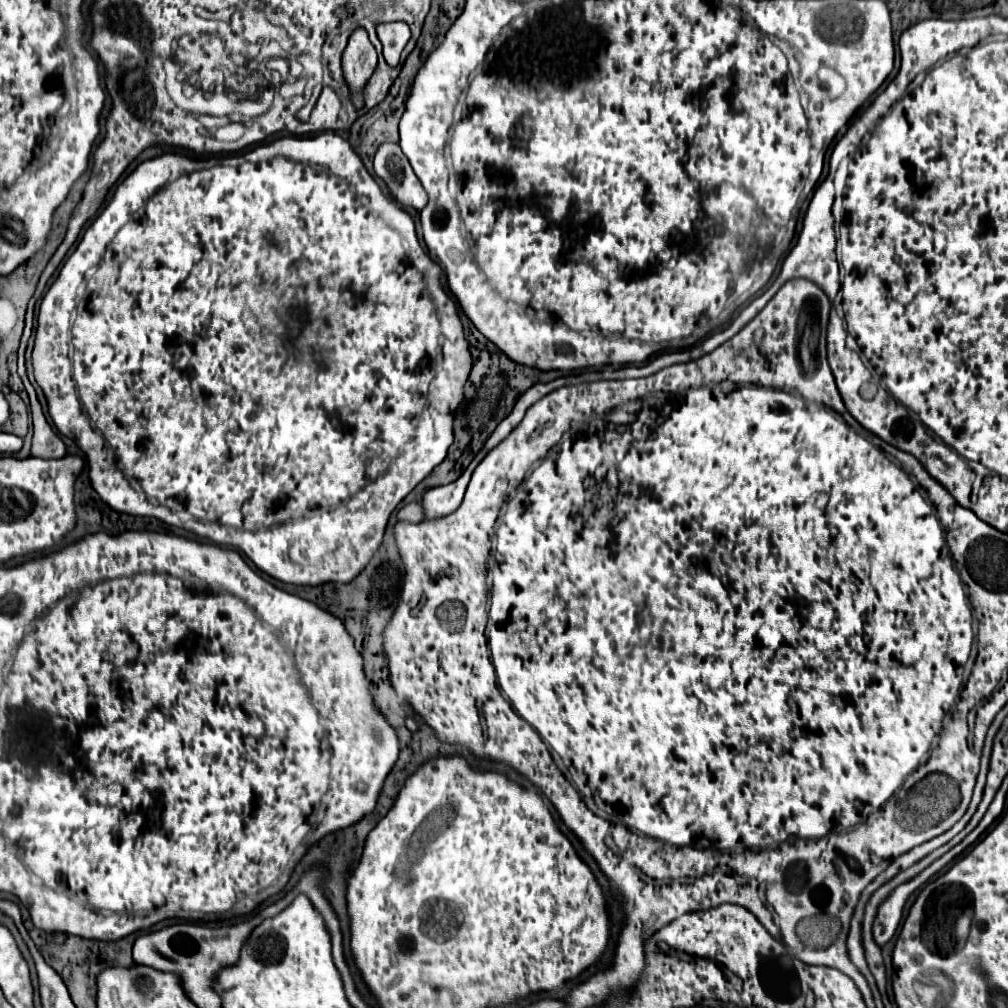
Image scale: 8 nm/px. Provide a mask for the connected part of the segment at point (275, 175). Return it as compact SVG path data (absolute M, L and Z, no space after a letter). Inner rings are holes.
M323 131L314 137L286 135L267 146L251 150L251 154L265 154L267 160L257 158L255 162L249 159L248 154L212 155L198 160L179 154L165 154L139 164L117 186L113 200L85 230L79 246L67 258L57 280L41 300L35 348L31 354L33 376L43 390L47 404L51 404L53 424L63 436L73 438L85 452L91 486L115 512L153 516L167 525L181 527L217 544L235 546L245 552L245 556L261 572L287 584L345 584L353 580L361 568L365 568L373 552L381 546L389 516L397 504L445 460L447 450L453 444L455 412L459 404L465 402L463 388L473 368L473 356L463 334L457 306L442 286L443 270L417 240L413 218L381 190L347 140L334 131ZM291 360L295 366L285 366ZM127 478L135 478L141 488L133 488ZM363 488L365 496L353 496ZM299 528L301 538L309 540L309 546L305 544L303 560L293 562L289 548Z

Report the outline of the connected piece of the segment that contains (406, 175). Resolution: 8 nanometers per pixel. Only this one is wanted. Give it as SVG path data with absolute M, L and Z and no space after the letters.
M385 142L377 148L375 154L375 174L387 184L391 194L403 204L415 210L425 208L427 192L417 180L409 160L401 152L399 144Z

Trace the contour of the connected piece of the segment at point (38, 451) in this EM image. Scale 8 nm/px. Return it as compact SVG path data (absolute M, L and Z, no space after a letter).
M21 378L25 384L25 390L31 400L31 416L33 416L33 444L31 444L31 456L37 458L63 458L65 456L65 444L61 438L53 432L53 428L47 424L45 414L41 412L41 404L37 398L35 388L27 378Z

